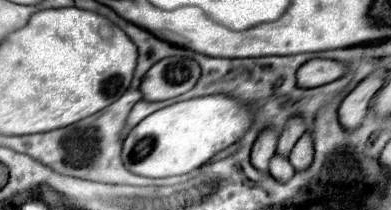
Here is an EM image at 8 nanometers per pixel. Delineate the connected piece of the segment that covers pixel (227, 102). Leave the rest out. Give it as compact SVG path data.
M209 94L165 106L129 132L123 144L123 162L127 170L149 178L189 174L243 138L254 117L247 110L250 108L241 100L225 94Z

